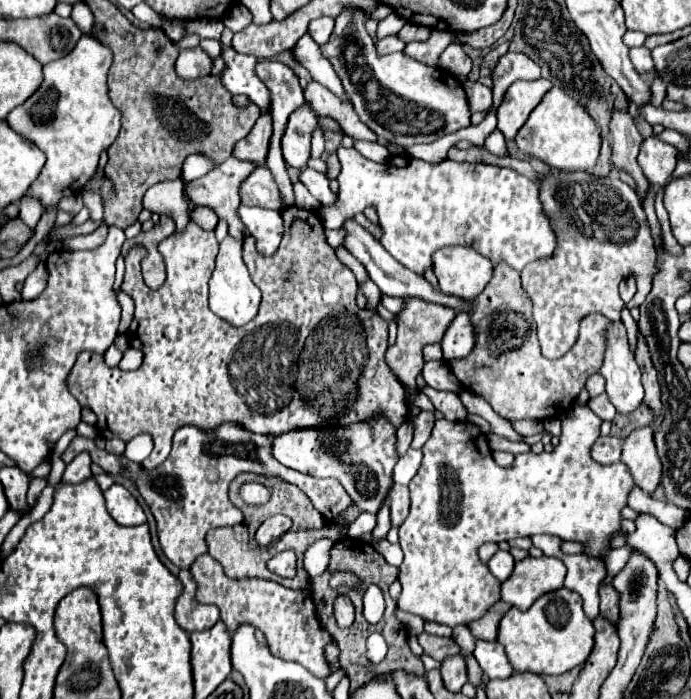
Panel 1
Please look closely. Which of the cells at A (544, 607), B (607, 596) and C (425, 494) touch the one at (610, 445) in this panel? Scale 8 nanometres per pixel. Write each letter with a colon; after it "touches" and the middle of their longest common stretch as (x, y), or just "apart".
A: apart
B: apart
C: touches (595, 459)

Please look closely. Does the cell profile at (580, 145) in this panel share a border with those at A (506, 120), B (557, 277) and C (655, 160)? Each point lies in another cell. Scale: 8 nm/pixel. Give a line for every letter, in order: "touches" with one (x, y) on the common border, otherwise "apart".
A: touches (532, 111)
B: touches (575, 171)
C: apart

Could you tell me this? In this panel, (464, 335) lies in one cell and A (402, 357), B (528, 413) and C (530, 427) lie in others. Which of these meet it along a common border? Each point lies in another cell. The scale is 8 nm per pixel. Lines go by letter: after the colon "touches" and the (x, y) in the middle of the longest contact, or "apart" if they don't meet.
A: touches (448, 326)
B: touches (474, 339)
C: apart

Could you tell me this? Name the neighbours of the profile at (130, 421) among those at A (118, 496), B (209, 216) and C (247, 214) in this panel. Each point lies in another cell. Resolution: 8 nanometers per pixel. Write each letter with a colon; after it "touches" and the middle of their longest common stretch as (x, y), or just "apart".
A: apart
B: touches (200, 226)
C: touches (279, 243)

